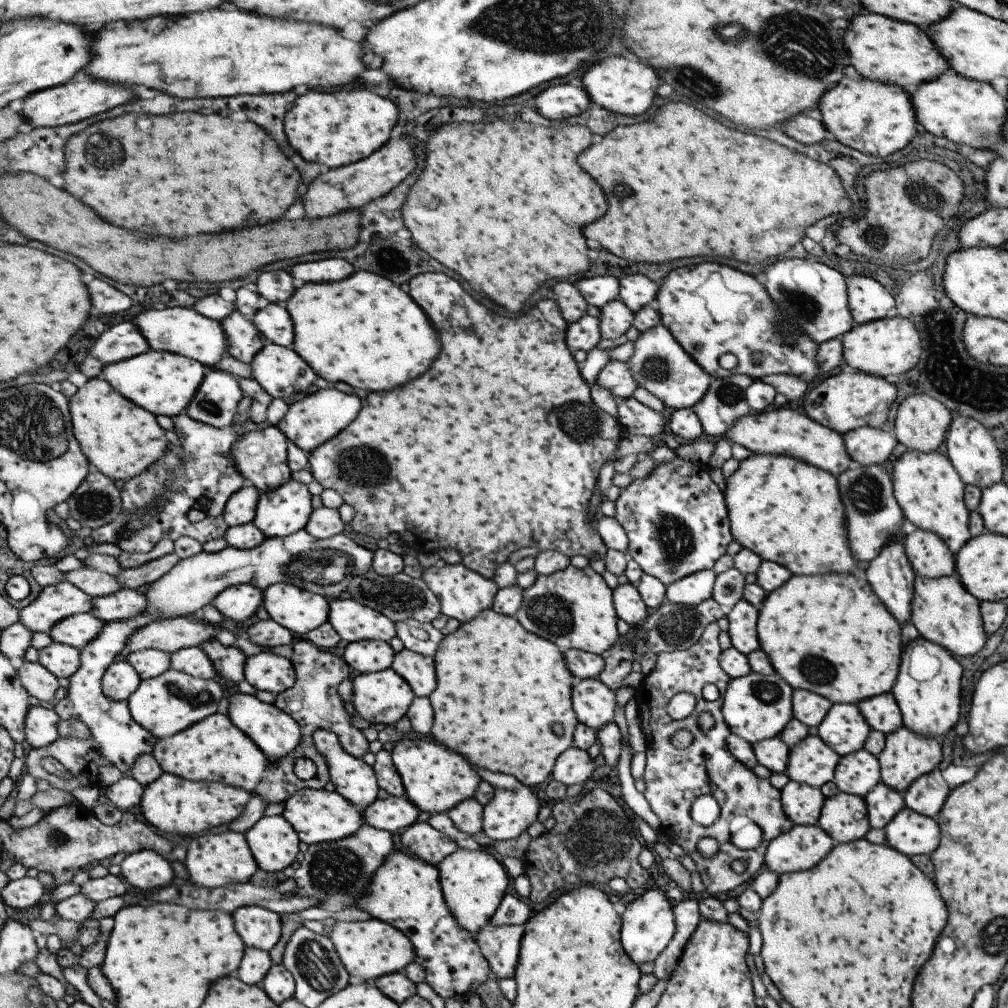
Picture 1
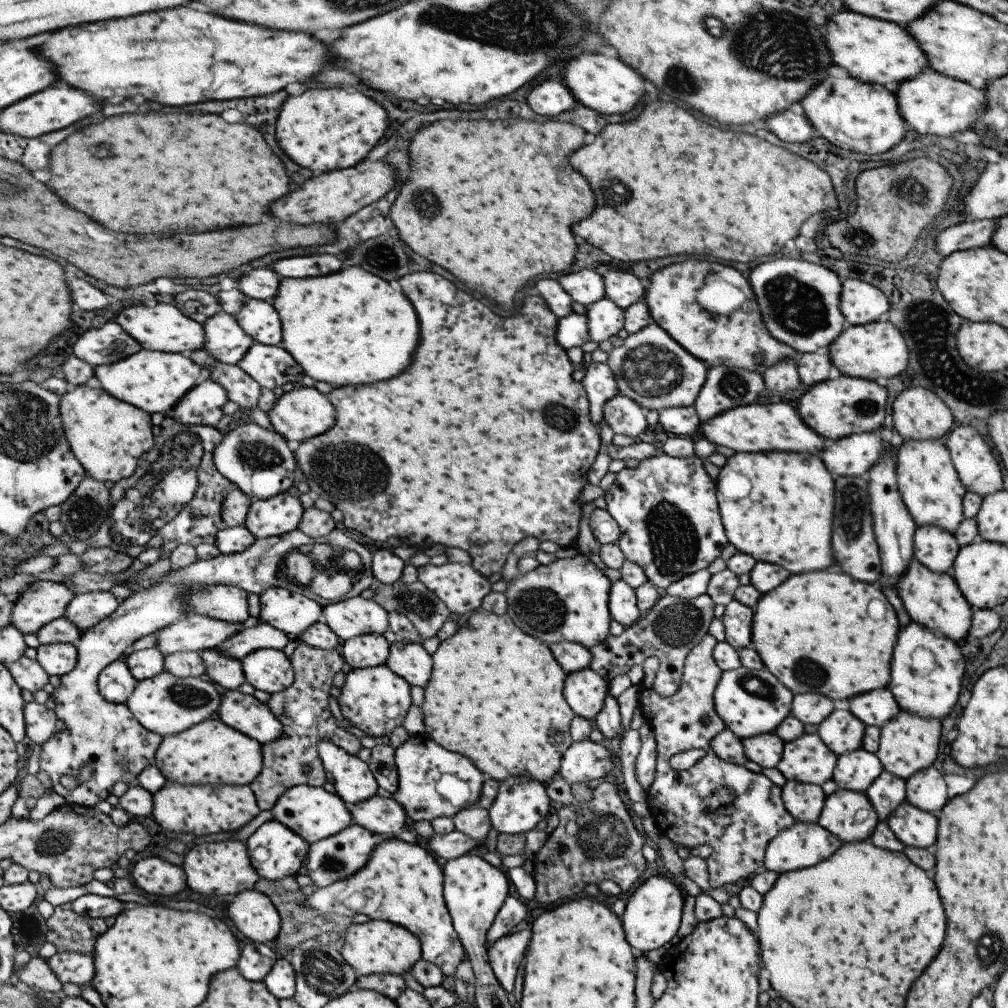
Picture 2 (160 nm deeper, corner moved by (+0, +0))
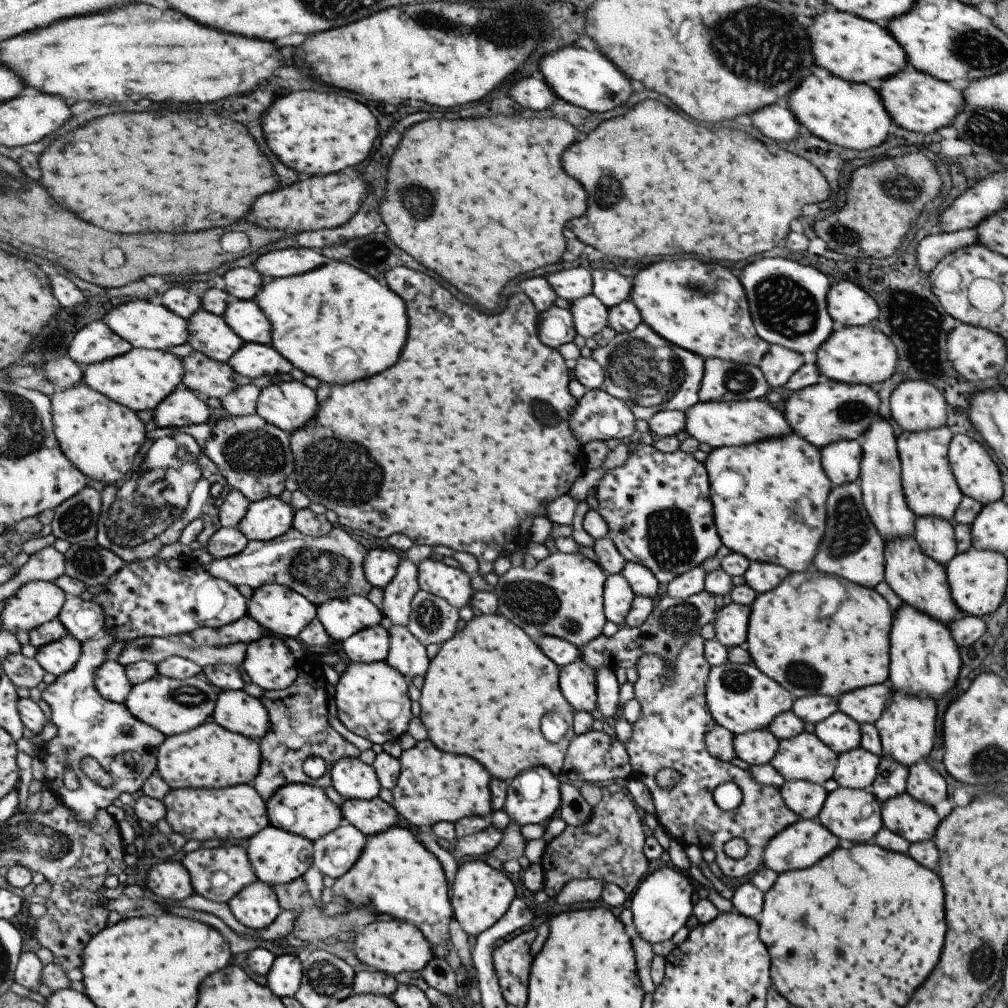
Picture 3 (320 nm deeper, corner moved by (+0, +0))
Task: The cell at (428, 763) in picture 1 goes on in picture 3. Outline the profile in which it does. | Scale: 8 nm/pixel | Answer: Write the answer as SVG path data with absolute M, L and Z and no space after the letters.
M427 739L417 741L410 749L400 750L396 756L400 771L396 785L390 790L390 805L398 812L403 824L429 828L441 821L453 824L463 817L489 818L493 813L488 787L492 777L476 760L444 753Z

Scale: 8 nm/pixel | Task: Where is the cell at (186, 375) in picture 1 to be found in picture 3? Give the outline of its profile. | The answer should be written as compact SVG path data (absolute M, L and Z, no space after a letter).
M134 347L134 350L126 355L85 367L83 382L135 412L139 412L139 410L154 411L167 396L183 385L184 372L185 364L177 355L161 349Z

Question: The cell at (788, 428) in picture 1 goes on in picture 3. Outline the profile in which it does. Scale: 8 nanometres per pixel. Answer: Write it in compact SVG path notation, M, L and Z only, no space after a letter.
M763 399L711 402L698 400L683 414L685 417L684 431L688 436L694 438L698 443L704 442L712 449L715 447L738 447L793 433L782 412L772 408L770 403Z

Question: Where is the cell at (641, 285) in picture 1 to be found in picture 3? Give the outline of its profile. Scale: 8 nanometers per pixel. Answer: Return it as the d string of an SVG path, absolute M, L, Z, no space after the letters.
M609 268L591 269L589 274L592 278L590 293L602 302L603 306L618 305L628 298L631 290L628 278Z

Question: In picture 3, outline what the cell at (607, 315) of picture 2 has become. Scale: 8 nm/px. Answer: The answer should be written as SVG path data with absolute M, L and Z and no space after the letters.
M591 293L569 302L576 334L589 338L606 326L607 307L603 306Z

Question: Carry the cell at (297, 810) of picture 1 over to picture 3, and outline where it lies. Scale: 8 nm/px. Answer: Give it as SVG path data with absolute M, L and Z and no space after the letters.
M293 783L280 788L267 803L271 825L289 832L307 837L315 842L326 834L333 832L339 825L345 823L341 806L335 804L323 788L305 784Z

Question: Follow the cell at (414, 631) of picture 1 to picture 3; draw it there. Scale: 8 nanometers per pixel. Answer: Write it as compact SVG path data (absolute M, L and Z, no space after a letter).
M409 559L400 560L393 578L382 590L382 609L391 626L405 626L410 615L410 602L419 590L416 565Z

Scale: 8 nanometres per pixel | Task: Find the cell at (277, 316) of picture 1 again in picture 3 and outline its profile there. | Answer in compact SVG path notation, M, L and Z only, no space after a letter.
M233 298L222 317L245 343L272 344L274 326L257 301Z

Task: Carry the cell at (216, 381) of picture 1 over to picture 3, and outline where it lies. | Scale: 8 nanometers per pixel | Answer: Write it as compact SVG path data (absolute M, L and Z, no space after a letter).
M185 385L179 386L153 411L152 420L156 427L175 430L206 423L211 418L211 408L205 404L205 399Z

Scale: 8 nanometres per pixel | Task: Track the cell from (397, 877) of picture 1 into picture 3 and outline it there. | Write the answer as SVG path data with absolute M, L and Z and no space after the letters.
M395 824L378 835L368 836L362 858L341 878L333 888L333 902L344 904L345 908L368 908L373 913L389 914L391 918L407 921L422 931L430 943L432 956L443 959L449 948L448 924L452 917L452 906L446 878L439 861L419 841L415 840L408 825Z

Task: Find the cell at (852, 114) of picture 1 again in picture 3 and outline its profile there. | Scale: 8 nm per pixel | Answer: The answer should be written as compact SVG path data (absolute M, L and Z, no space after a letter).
M807 75L788 92L787 106L804 132L846 149L865 150L881 144L893 125L875 89L866 83L844 81L833 75L822 79Z

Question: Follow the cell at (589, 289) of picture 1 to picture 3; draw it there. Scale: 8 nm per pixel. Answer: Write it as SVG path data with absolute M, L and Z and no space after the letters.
M569 267L545 276L547 284L559 298L567 302L590 293L592 278L583 267Z

